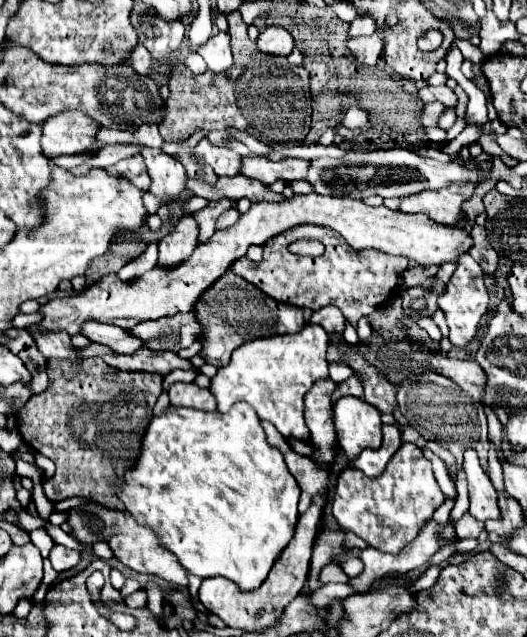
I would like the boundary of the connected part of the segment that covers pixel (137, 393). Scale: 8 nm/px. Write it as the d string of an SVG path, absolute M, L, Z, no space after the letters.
M91 357L85 361L47 361L47 375L47 391L31 397L27 405L17 413L17 429L23 441L37 453L51 459L57 467L55 475L47 483L43 483L45 495L51 501L63 501L75 495L83 495L115 507L121 505L116 496L113 477L121 471L131 469L131 465L135 463L143 433L153 417L153 407L163 391L163 377L145 371L119 371L99 357Z

